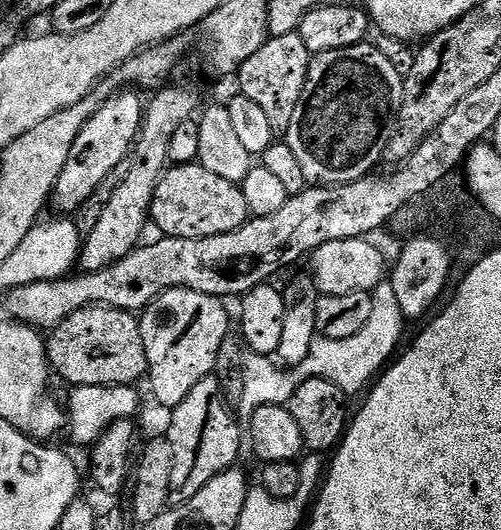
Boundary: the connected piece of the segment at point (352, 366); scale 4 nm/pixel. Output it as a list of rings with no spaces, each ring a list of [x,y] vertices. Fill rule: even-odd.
[[[383,282],[371,294],[371,318],[359,334],[351,334],[351,338],[342,340],[316,339],[311,346],[311,354],[299,362],[299,366],[284,369],[270,357],[260,356],[246,351],[245,369],[243,370],[243,398],[239,401],[242,417],[248,418],[259,410],[259,406],[287,402],[295,394],[295,390],[304,380],[323,378],[327,382],[335,382],[339,390],[347,394],[364,393],[380,377],[383,369],[394,359],[395,353],[402,347],[401,335],[405,332],[407,321],[403,310],[399,310],[399,298],[395,298],[392,283]]]

